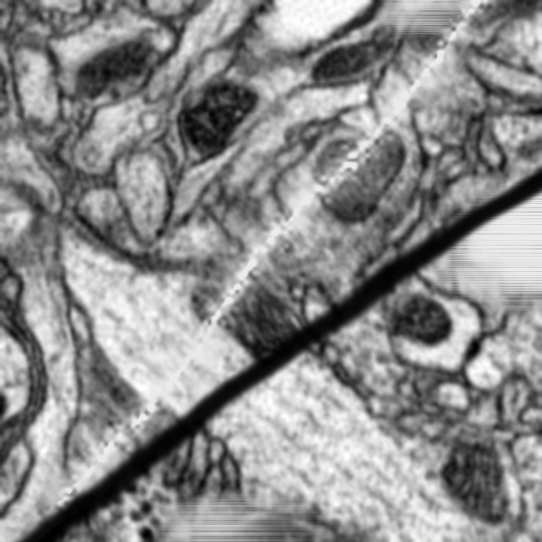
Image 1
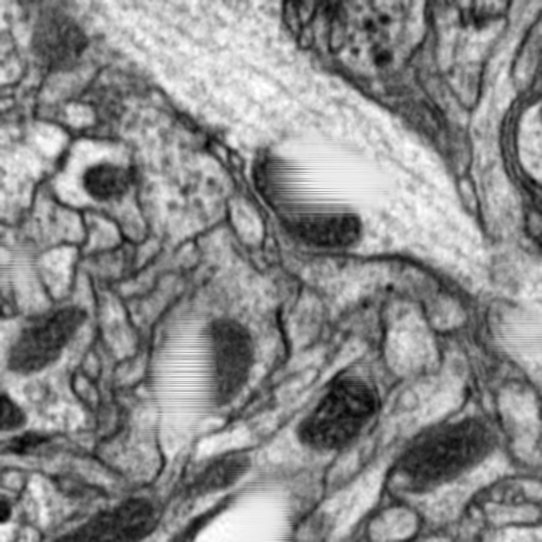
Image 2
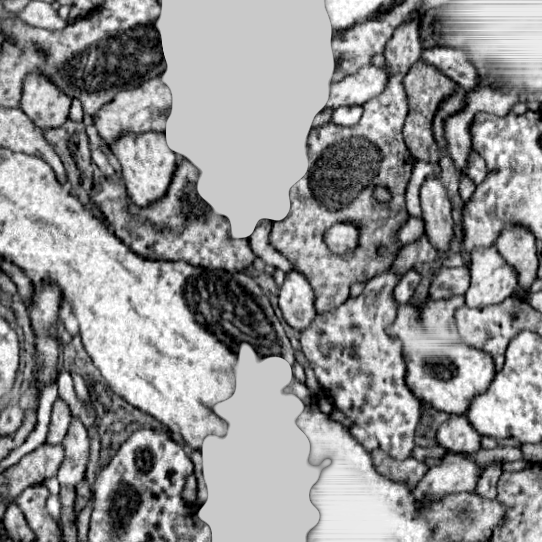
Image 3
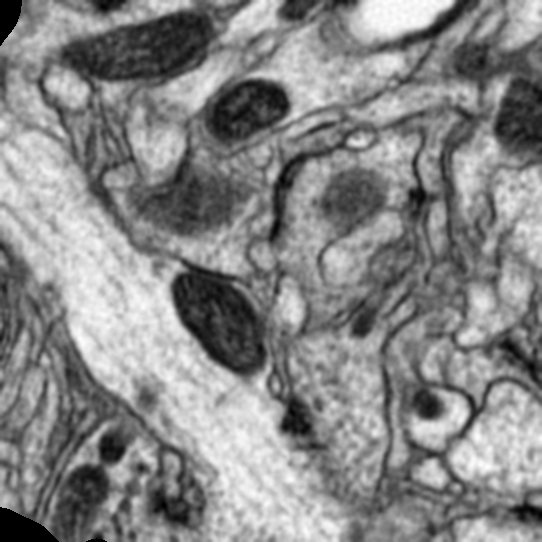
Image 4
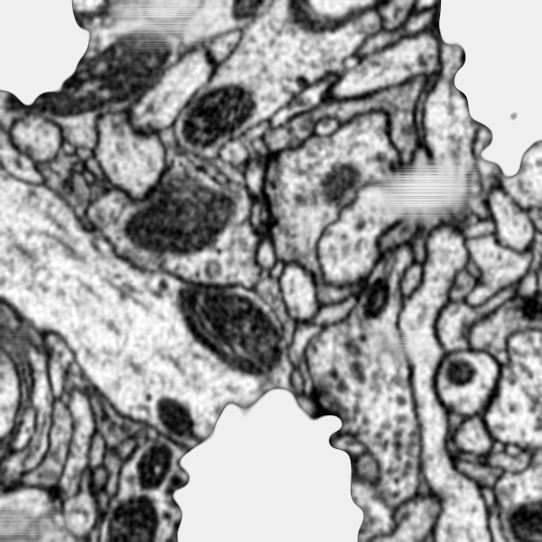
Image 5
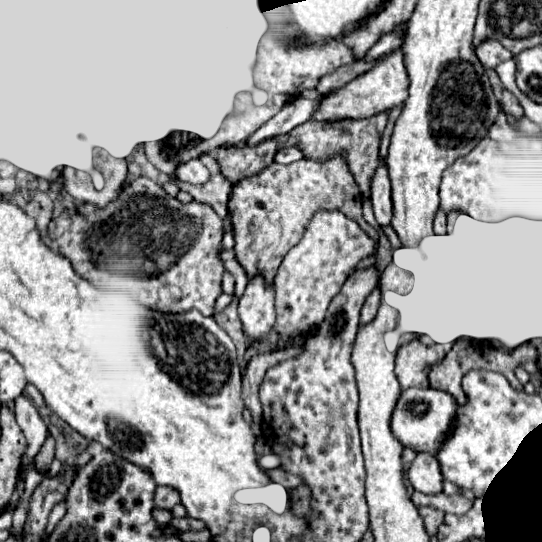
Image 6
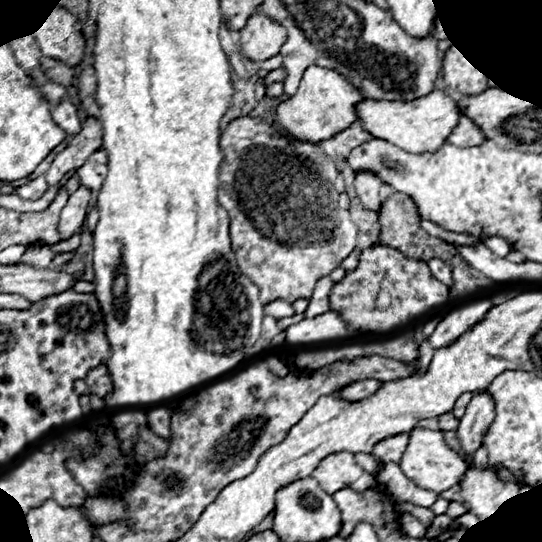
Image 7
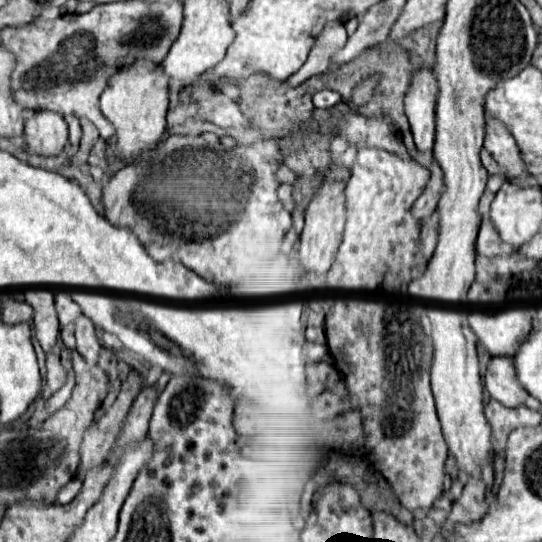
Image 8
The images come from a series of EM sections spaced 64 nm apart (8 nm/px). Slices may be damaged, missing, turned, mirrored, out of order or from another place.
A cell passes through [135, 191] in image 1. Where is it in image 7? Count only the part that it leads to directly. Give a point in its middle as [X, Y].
[324, 106]

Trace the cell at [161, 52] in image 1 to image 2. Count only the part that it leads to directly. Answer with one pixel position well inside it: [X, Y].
[438, 473]

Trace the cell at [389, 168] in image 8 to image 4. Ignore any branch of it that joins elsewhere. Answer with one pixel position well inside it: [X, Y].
[347, 262]

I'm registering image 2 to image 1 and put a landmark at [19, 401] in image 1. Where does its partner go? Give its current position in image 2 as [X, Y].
[525, 119]

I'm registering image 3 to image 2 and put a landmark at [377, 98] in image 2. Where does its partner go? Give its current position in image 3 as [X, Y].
[152, 420]

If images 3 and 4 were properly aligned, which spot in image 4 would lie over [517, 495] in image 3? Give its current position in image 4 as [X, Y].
[475, 540]

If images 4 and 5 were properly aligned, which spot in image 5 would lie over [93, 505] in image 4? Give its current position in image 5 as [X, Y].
[144, 536]

